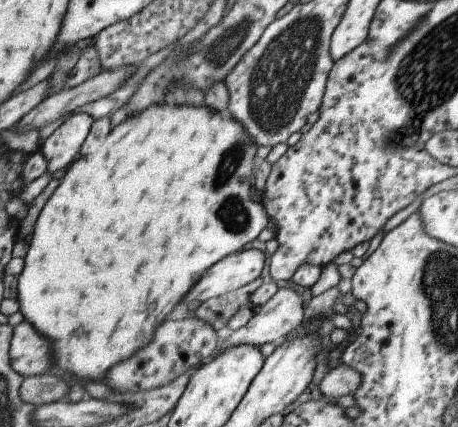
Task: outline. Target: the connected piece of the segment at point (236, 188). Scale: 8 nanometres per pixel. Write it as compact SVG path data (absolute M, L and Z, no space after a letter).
M172 100L163 101L159 105L151 105L141 113L128 116L119 125L113 127L103 143L103 147L87 157L81 156L67 168L65 176L45 202L31 235L27 255L24 257L25 269L18 275L19 311L25 320L33 325L33 329L51 341L53 363L67 375L77 377L77 381L99 381L107 375L111 367L133 357L141 347L145 347L155 329L167 319L167 315L175 309L175 305L191 291L191 288L201 279L205 271L221 261L229 254L241 251L247 243L255 241L261 231L269 223L268 213L264 205L254 202L251 198L251 188L254 186L254 175L259 159L257 143L245 131L245 127L235 121L226 112L217 113L206 105L177 105Z

